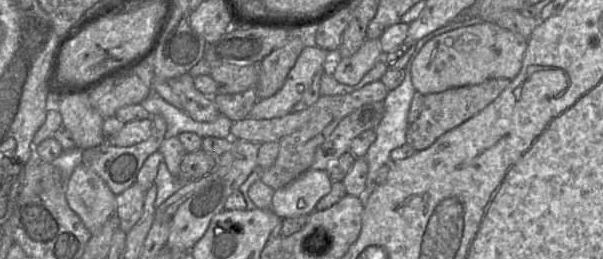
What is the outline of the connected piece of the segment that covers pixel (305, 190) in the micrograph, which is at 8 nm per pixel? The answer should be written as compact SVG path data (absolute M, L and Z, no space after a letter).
M309 169L290 184L274 191L271 210L281 219L310 215L316 205L331 191L328 171Z

